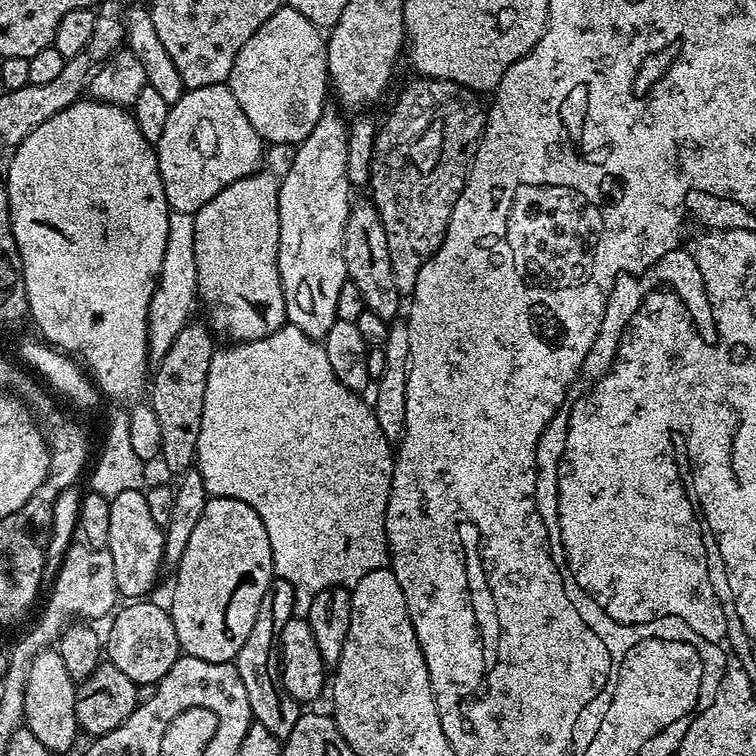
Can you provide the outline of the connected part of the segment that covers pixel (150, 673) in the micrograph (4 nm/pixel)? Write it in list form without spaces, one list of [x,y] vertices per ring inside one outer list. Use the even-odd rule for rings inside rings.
[[[144,598],[139,602],[125,603],[128,605],[124,609],[121,607],[111,617],[112,629],[108,632],[108,638],[106,634],[107,659],[138,686],[159,684],[170,666],[174,666],[174,662],[182,655],[171,611],[165,605],[163,608],[162,605],[151,604],[150,601],[151,599]]]

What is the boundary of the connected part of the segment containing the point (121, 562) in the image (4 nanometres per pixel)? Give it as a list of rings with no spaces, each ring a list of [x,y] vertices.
[[[125,490],[109,501],[110,534],[106,548],[113,555],[117,590],[124,598],[147,597],[164,564],[164,530],[161,521],[152,517],[144,495],[141,490]]]

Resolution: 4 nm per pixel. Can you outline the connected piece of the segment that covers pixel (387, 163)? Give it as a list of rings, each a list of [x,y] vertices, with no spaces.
[[[415,78],[396,100],[392,113],[379,125],[372,155],[370,199],[375,204],[386,230],[390,246],[390,262],[394,266],[394,286],[401,294],[411,294],[418,282],[422,266],[440,249],[450,222],[450,214],[460,192],[468,183],[468,170],[476,156],[476,146],[484,137],[485,105],[480,105],[477,93],[453,80]]]

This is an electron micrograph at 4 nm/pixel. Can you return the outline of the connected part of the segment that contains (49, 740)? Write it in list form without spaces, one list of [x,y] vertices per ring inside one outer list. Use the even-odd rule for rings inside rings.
[[[56,650],[37,653],[29,666],[28,681],[25,682],[24,719],[26,727],[46,746],[49,753],[64,752],[78,737],[76,722],[77,681],[72,679]]]

